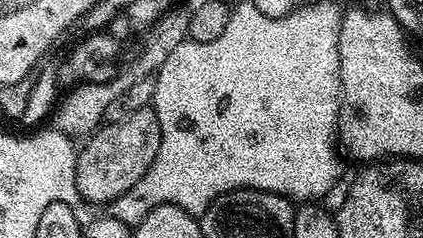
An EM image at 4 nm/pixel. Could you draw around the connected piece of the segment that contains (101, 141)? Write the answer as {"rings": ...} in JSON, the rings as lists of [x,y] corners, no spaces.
{"rings":[[[152,108],[141,109],[124,121],[100,126],[77,155],[74,190],[91,203],[112,204],[136,188],[161,145],[161,128]]]}

